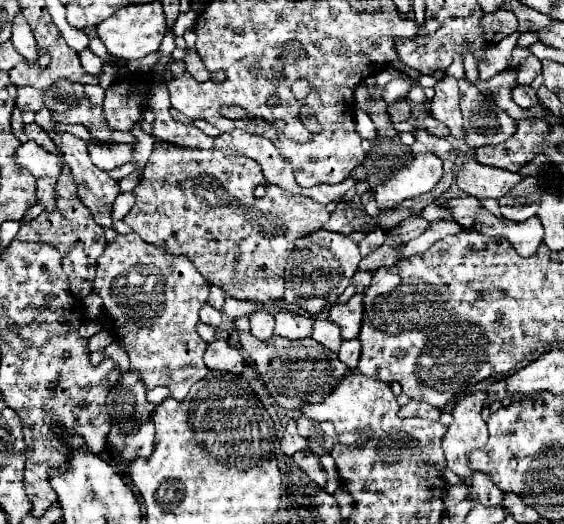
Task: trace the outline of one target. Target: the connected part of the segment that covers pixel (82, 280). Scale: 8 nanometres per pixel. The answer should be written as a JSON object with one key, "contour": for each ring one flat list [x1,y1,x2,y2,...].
{"contour":[[25,124,25,134,27,134,29,140,37,142,41,148,45,148,51,154,55,154,61,160,61,174,59,174,59,180,57,180,57,186,55,186,55,196,57,196,55,210,51,214,41,214,39,218,35,218,31,222,21,224,17,240,43,242,43,244,51,244,51,246,59,248,59,252,61,252,61,266,63,266,63,272,69,278,69,290,71,290,71,294,75,298,83,300,85,296,89,296,93,292,97,258,103,254,105,244,107,244,103,228,99,224,95,224,95,220,91,220,91,212,87,212,87,208,83,208,83,202,77,196,75,180,71,176,71,168,67,166,65,156,53,144,53,140,47,136,47,132,43,132,43,128,39,128,37,124]]}

